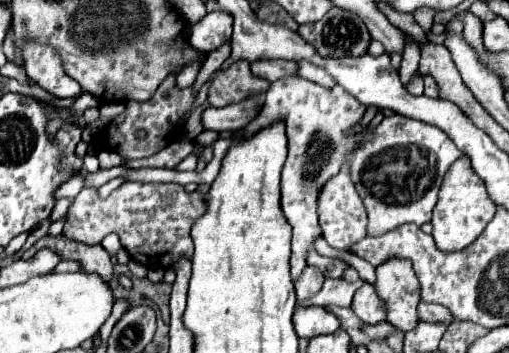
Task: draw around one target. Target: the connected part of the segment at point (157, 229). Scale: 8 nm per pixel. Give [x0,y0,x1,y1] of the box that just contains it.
[63,181,205,269]

